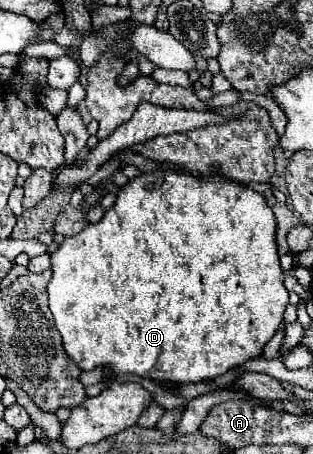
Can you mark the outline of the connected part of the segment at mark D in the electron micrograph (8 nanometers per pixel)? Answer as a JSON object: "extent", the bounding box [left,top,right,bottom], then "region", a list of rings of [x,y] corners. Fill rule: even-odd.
{"extent":[48,167,288,383],"region":[[[158,167],[152,173],[142,173],[130,179],[128,185],[118,191],[114,205],[104,211],[104,217],[98,223],[88,223],[80,233],[66,237],[52,253],[54,275],[48,283],[48,299],[56,329],[62,335],[64,351],[82,371],[106,365],[114,375],[134,373],[140,377],[172,383],[198,383],[202,379],[218,377],[234,365],[242,365],[244,361],[258,357],[262,353],[262,347],[274,337],[274,333],[282,325],[284,309],[288,305],[284,273],[278,261],[278,243],[274,243],[276,225],[278,223],[274,223],[274,213],[266,205],[262,193],[252,191],[232,179],[226,179],[226,175],[218,175],[218,171],[210,171],[210,175],[192,175],[186,169],[178,167]]]}

